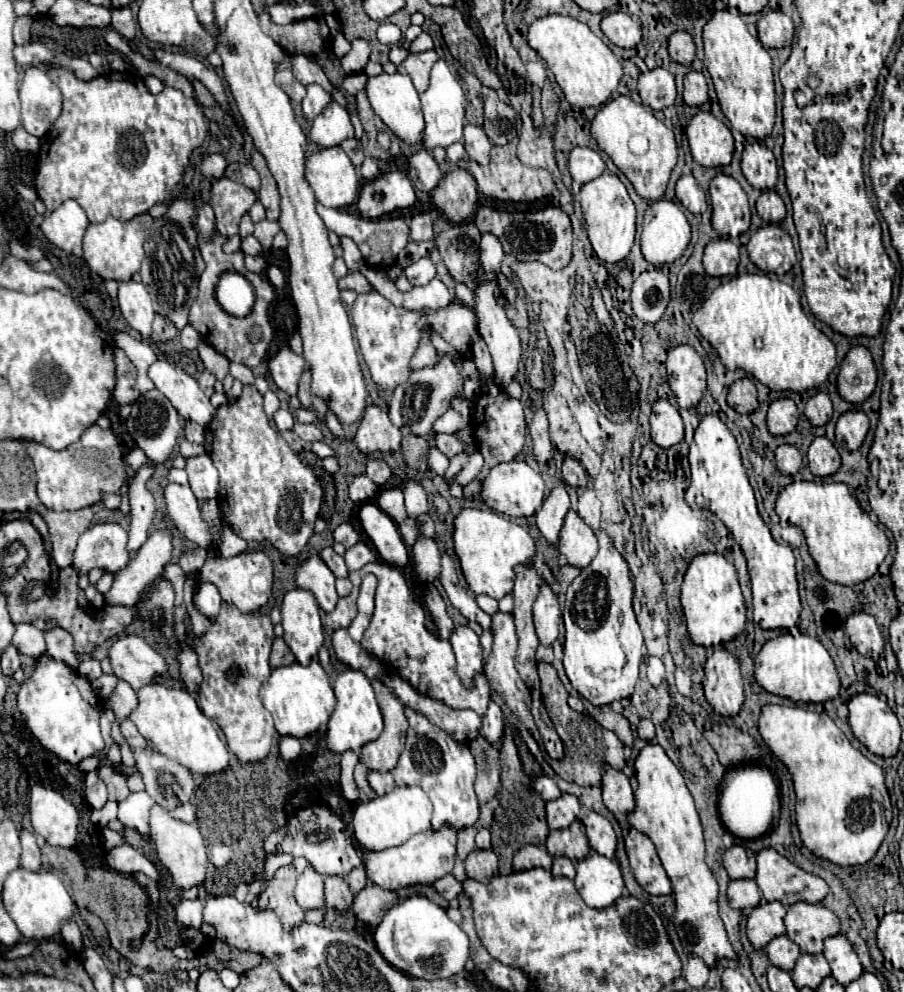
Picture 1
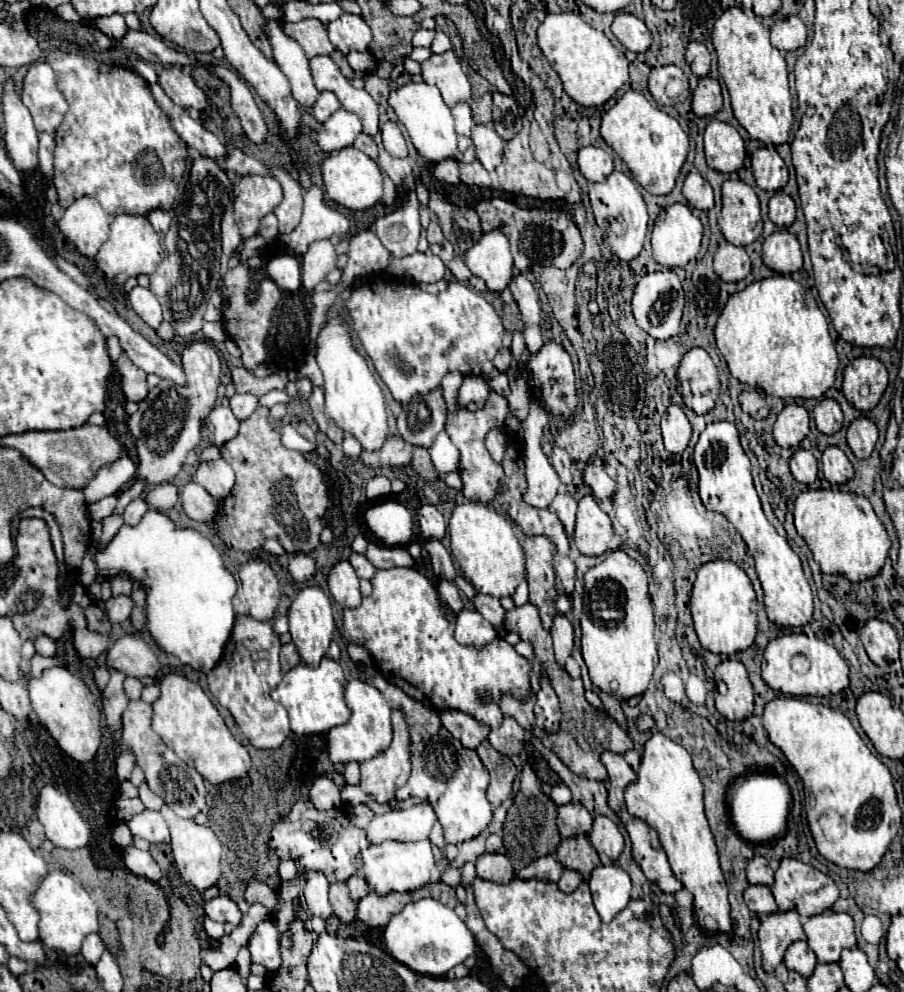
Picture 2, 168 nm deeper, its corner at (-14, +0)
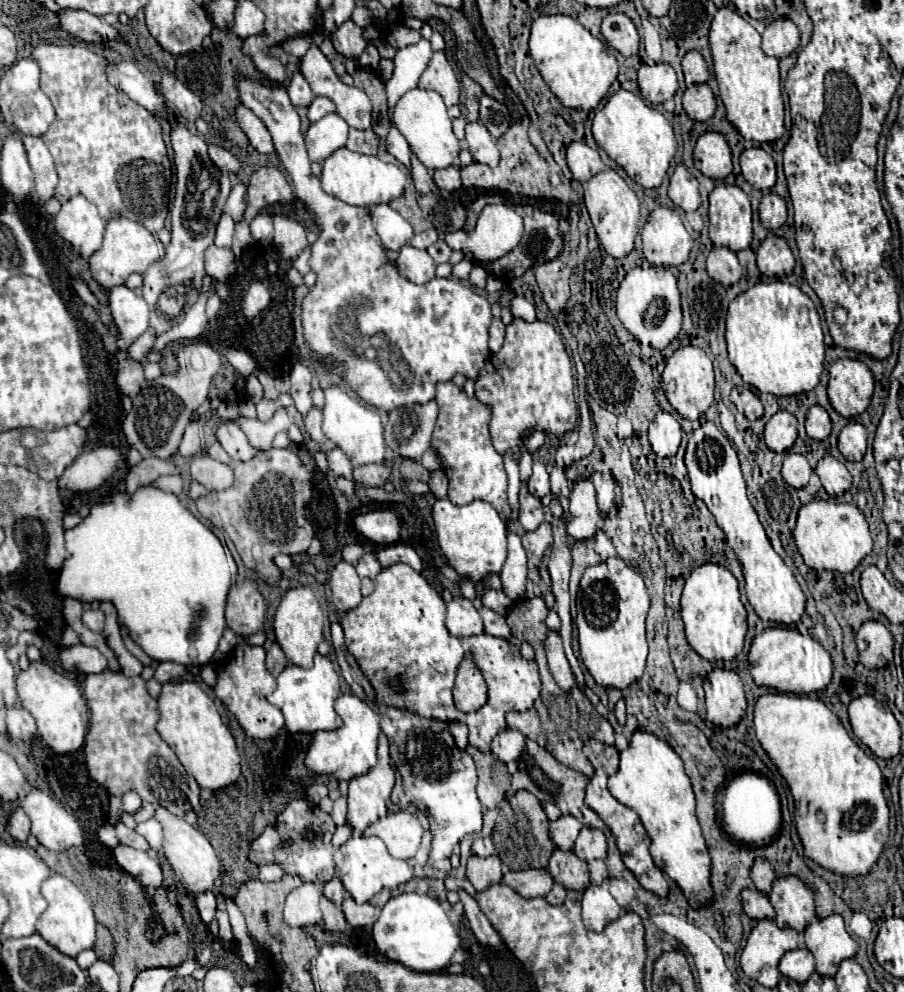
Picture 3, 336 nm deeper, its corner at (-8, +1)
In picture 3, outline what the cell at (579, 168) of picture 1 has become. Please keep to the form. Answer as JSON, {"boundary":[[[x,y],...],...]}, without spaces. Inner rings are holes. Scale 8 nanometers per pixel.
{"boundary":[[[570,143],[566,149],[566,161],[568,167],[578,181],[588,181],[592,175],[596,175],[604,165],[596,149],[590,149],[586,143]]]}

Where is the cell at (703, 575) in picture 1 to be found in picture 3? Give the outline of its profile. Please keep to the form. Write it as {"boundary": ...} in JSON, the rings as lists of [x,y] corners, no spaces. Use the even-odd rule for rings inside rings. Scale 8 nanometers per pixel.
{"boundary":[[[700,565],[686,579],[682,591],[682,621],[686,625],[686,639],[690,647],[708,661],[730,661],[742,647],[748,631],[746,609],[740,601],[736,577],[722,565]]]}

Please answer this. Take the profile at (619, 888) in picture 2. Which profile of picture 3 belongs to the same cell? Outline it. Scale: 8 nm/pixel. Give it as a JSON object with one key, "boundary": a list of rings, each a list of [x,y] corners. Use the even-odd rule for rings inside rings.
{"boundary":[[[604,879],[600,885],[590,885],[584,889],[582,899],[582,919],[590,931],[602,931],[610,921],[620,915],[620,905],[610,895],[610,879]]]}

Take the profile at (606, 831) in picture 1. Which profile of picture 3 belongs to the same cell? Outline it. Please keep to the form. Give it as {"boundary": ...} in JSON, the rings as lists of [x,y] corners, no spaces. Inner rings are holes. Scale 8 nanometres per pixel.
{"boundary":[[[582,827],[580,835],[576,839],[576,845],[574,845],[574,853],[584,861],[606,859],[608,839],[606,839],[604,831],[594,829],[594,827]]]}

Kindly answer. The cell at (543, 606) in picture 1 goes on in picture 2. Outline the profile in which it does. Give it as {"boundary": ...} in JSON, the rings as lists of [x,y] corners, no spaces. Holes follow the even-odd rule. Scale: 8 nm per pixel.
{"boundary":[[[556,616],[554,624],[550,628],[552,640],[554,640],[554,654],[556,654],[556,662],[560,664],[560,668],[564,668],[566,658],[572,654],[572,642],[574,642],[574,630],[572,624],[568,622],[566,616]]]}

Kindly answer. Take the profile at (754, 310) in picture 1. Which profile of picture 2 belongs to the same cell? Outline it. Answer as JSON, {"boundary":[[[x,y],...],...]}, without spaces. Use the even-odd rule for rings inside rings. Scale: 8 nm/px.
{"boundary":[[[772,276],[760,282],[752,282],[742,292],[730,296],[716,324],[716,346],[726,358],[730,374],[752,388],[760,388],[766,394],[786,398],[822,398],[834,384],[838,354],[828,334],[828,322],[808,290],[802,288],[790,276]]]}

